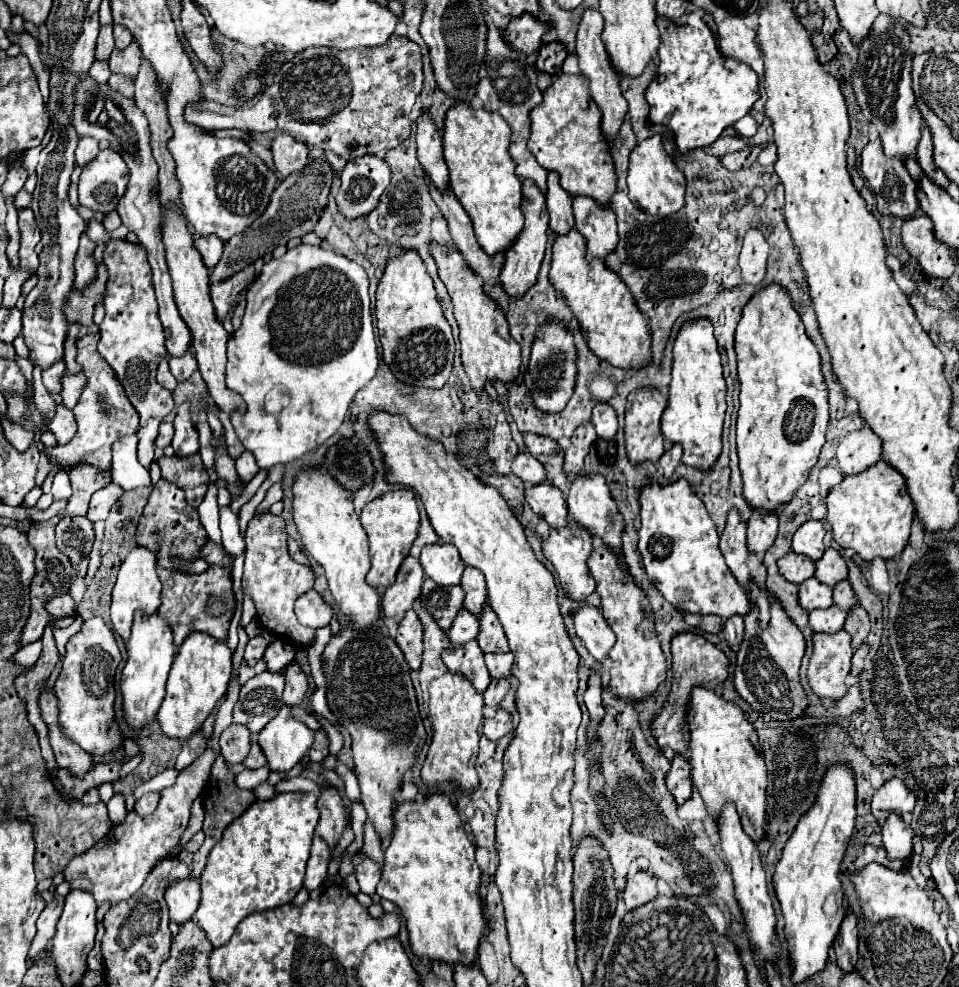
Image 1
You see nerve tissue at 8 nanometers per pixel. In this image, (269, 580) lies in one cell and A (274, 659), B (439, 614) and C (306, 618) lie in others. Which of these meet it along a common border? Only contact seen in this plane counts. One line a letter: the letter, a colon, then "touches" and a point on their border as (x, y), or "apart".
A: touches (285, 639)
B: apart
C: touches (295, 612)

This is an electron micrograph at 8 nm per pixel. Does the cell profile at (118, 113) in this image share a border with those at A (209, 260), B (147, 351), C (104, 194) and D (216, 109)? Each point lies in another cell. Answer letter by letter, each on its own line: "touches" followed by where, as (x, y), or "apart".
A: apart
B: touches (155, 296)
C: touches (128, 173)
D: apart

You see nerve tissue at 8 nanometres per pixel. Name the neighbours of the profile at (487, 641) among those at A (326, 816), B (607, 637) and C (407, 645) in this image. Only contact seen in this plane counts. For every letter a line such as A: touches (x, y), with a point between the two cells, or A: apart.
A: apart
B: apart
C: apart

